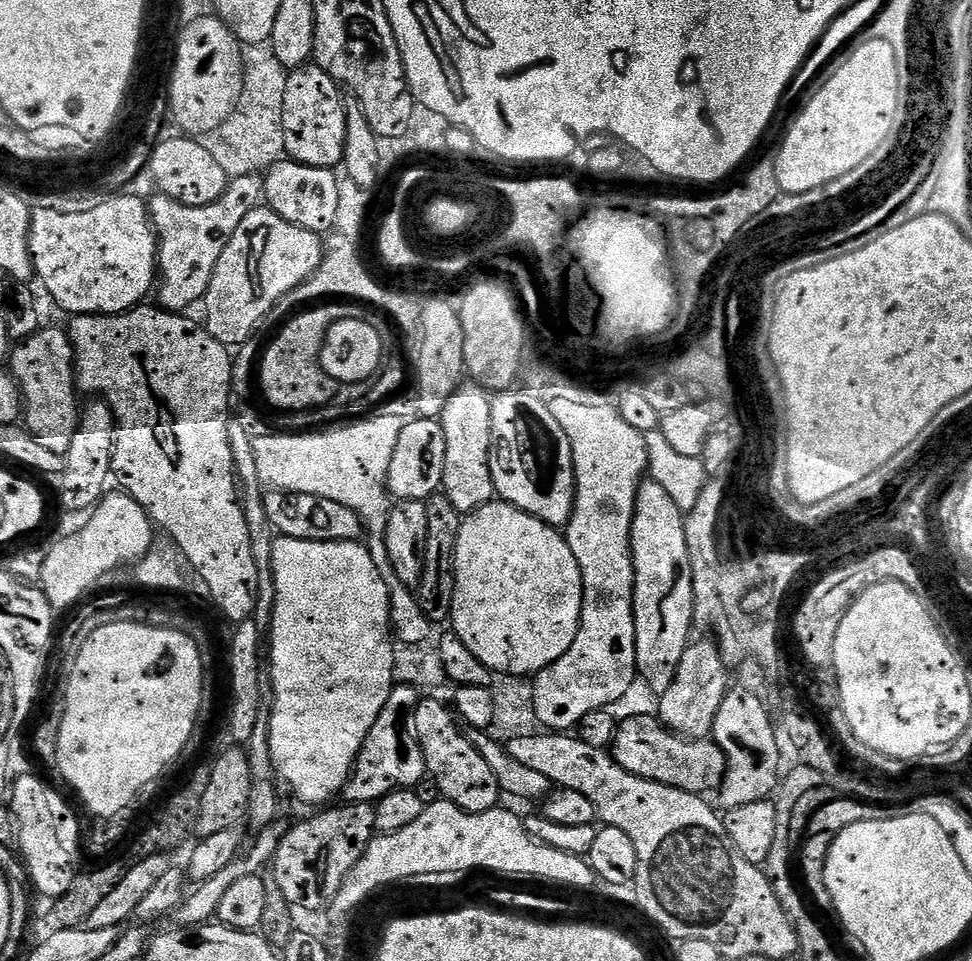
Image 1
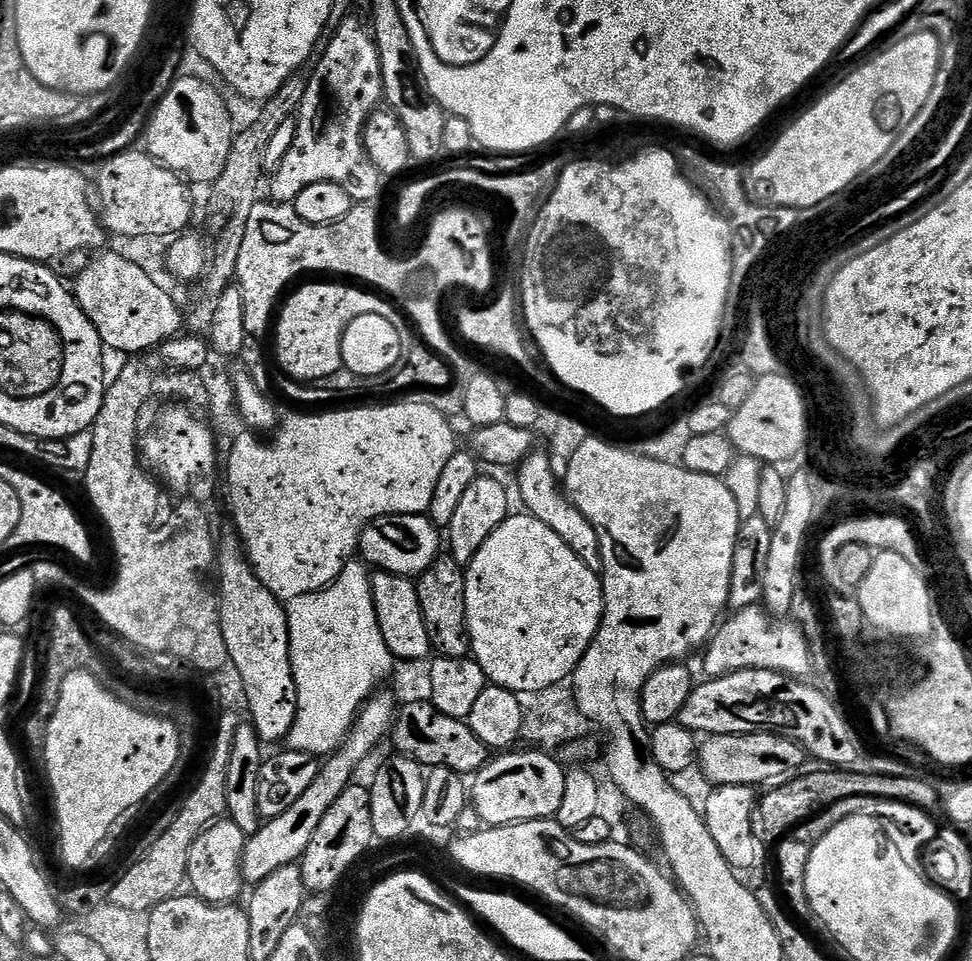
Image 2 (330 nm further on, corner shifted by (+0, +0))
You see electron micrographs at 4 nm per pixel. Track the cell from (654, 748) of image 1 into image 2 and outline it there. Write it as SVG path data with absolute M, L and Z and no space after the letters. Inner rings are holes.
M761 732L745 736L709 736L698 748L698 769L709 780L709 785L717 788L756 784L768 786L781 778L797 775L805 767L804 760L806 753L802 746L781 736Z

